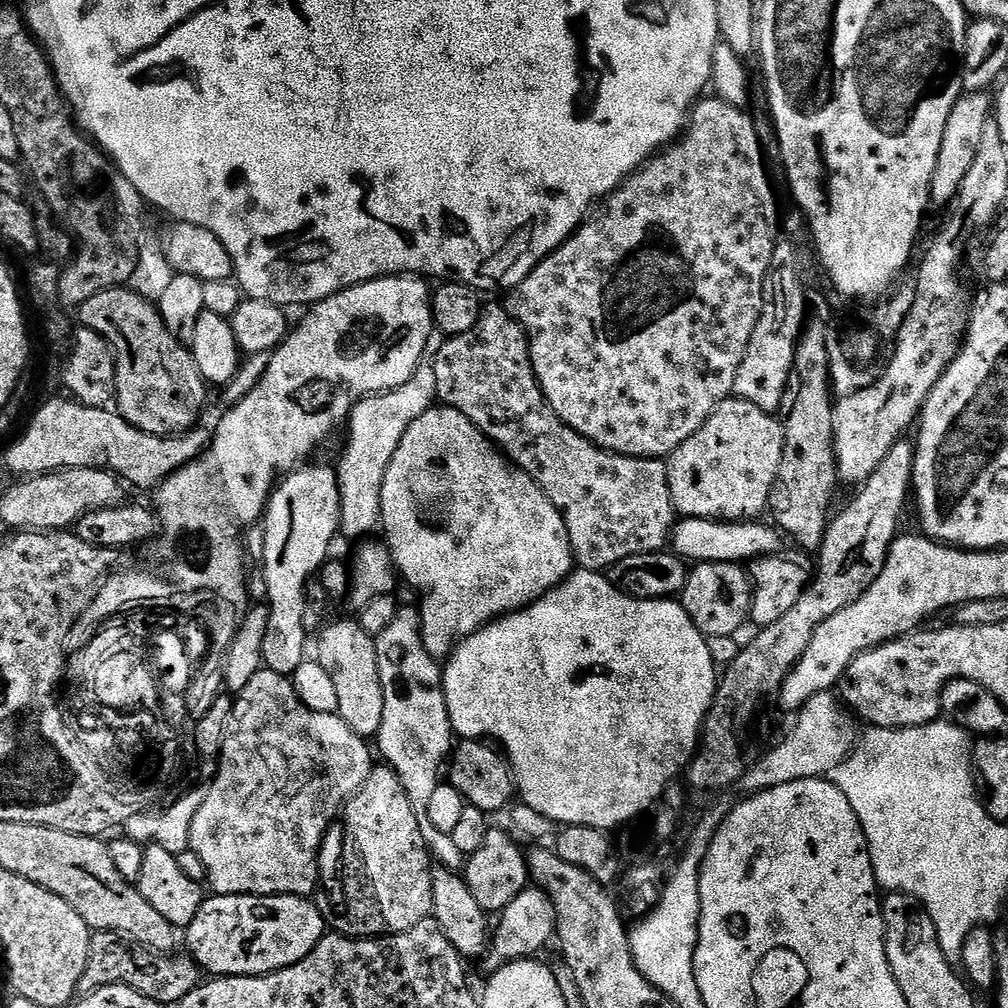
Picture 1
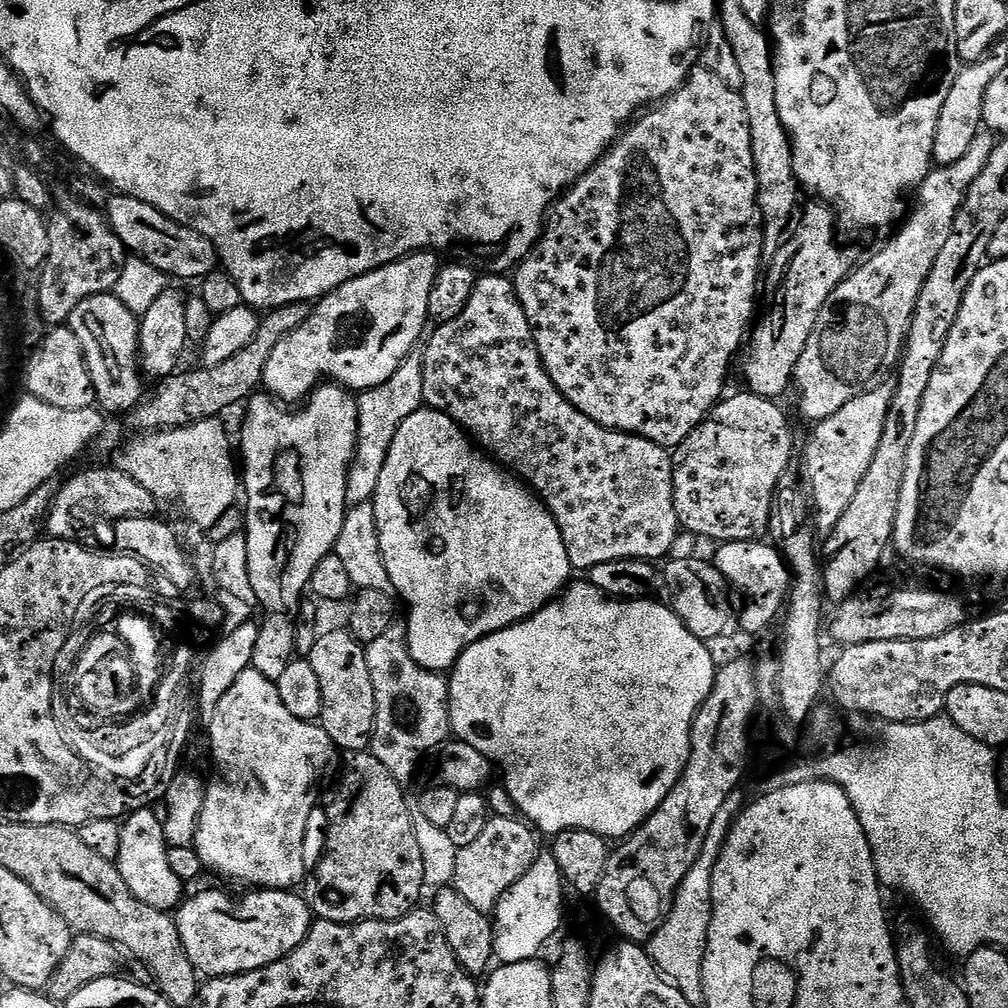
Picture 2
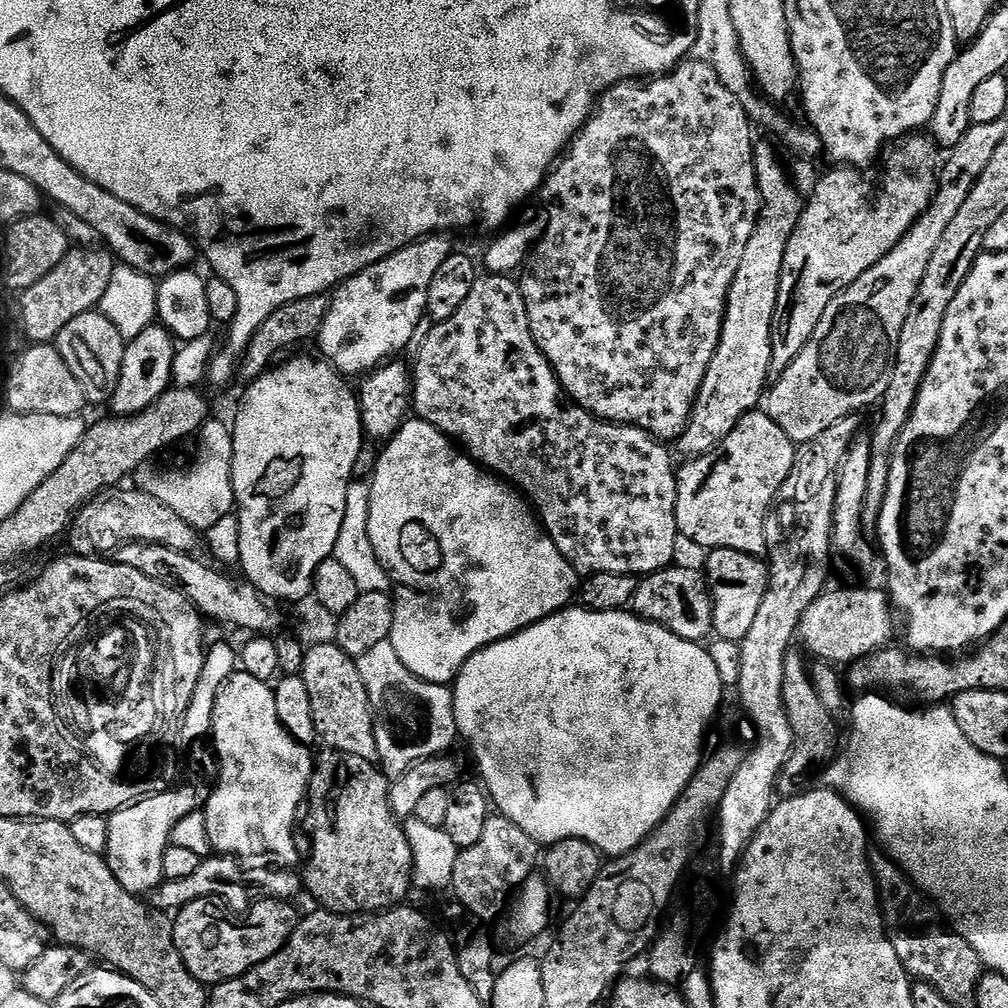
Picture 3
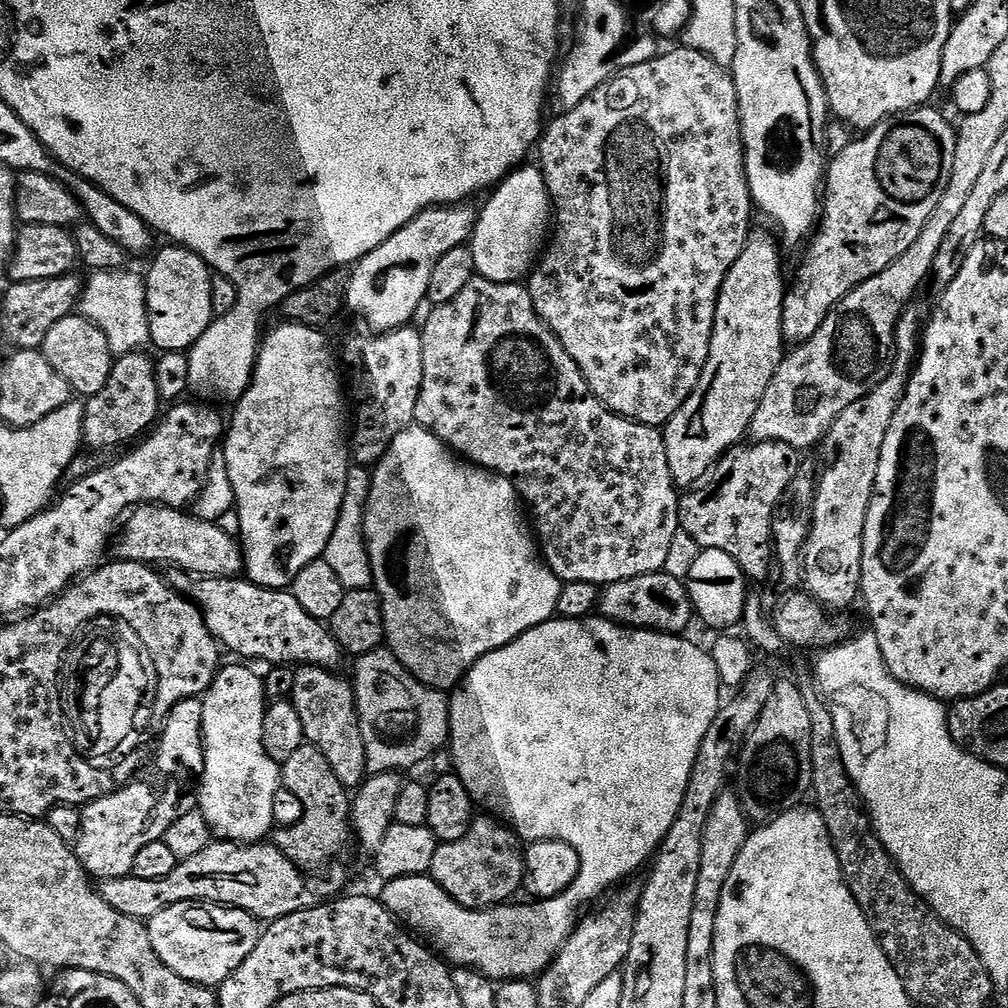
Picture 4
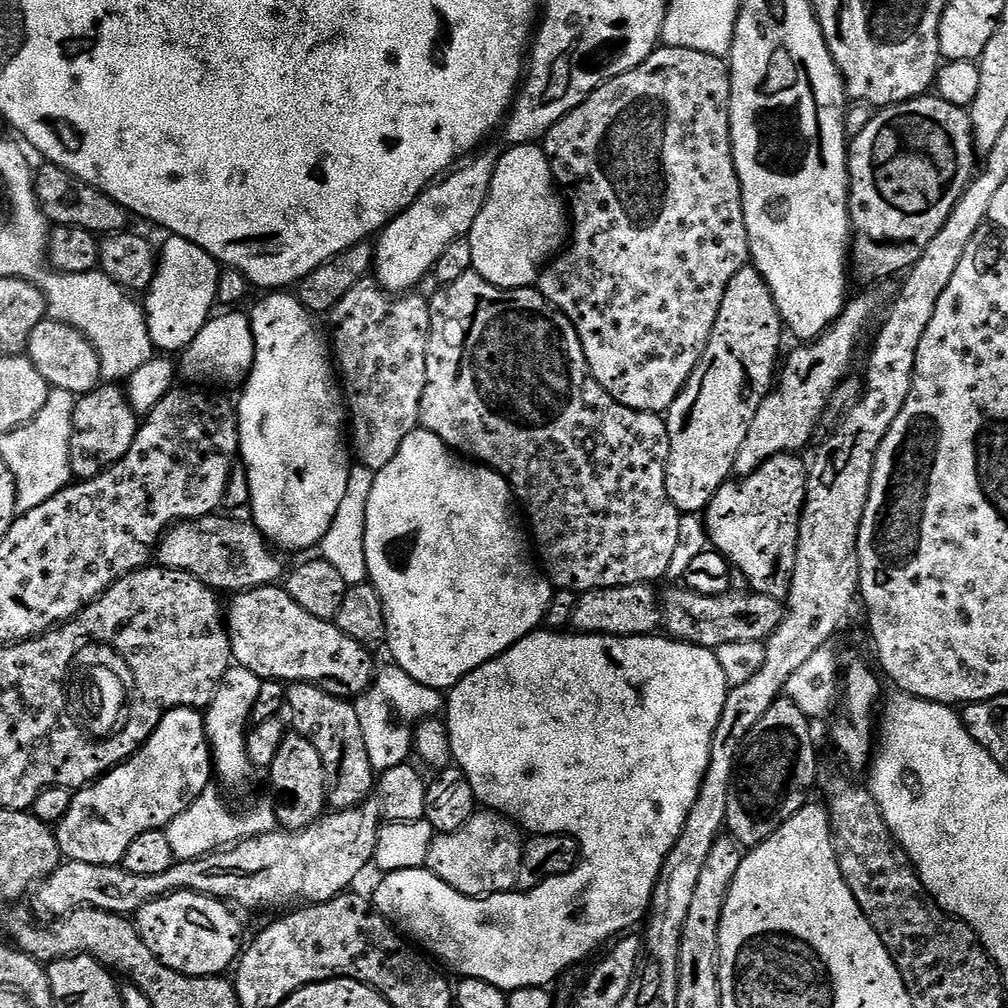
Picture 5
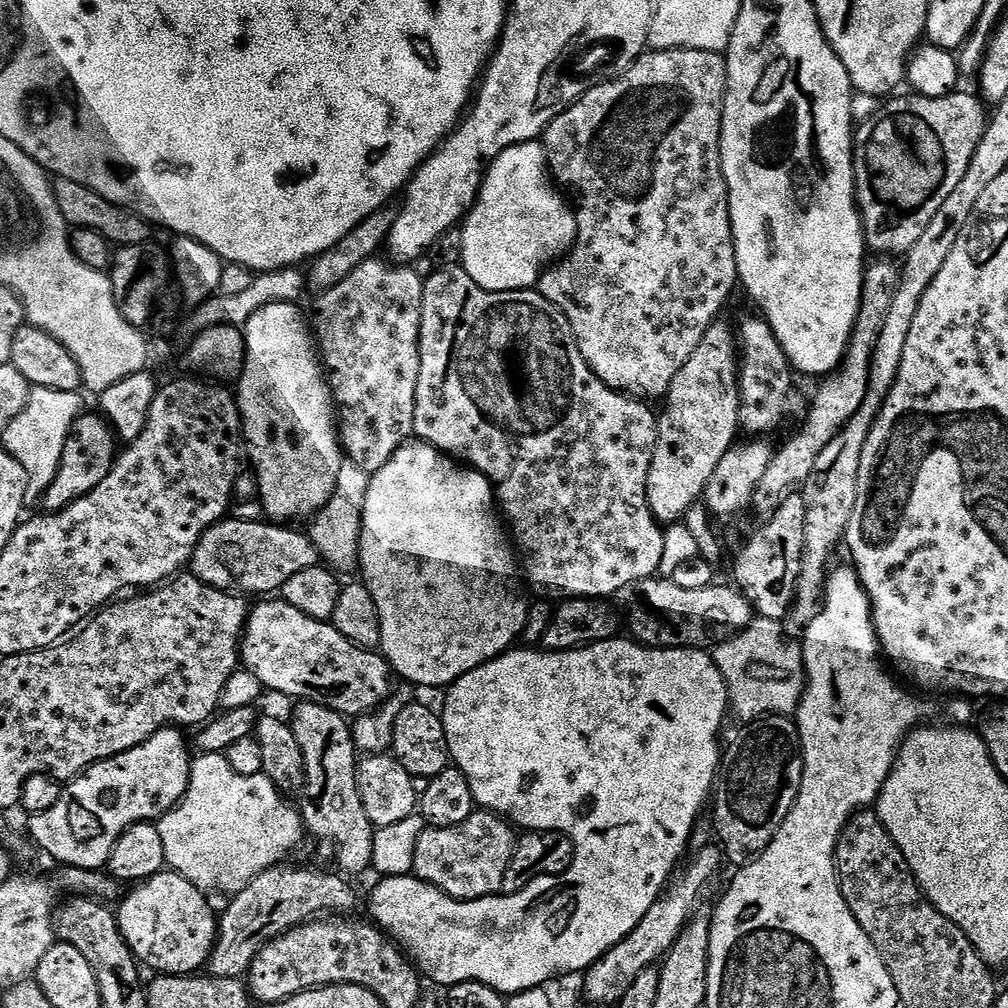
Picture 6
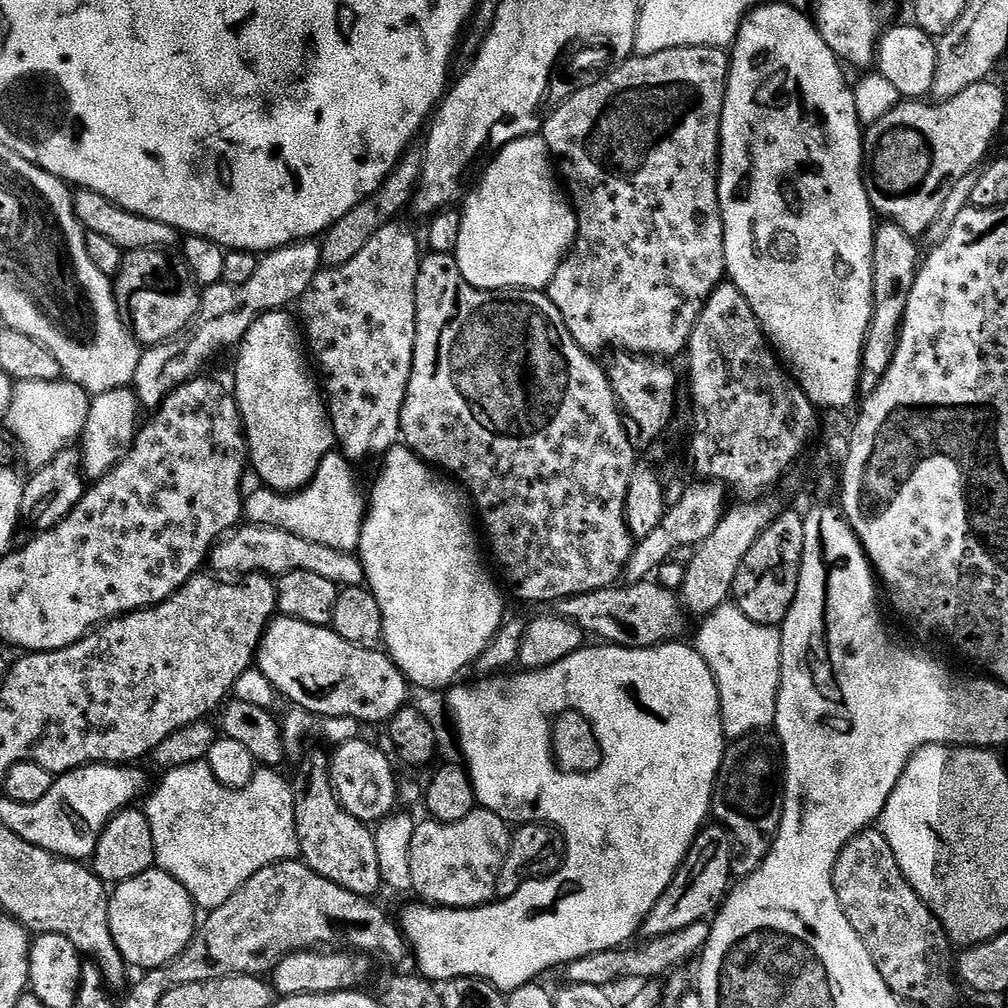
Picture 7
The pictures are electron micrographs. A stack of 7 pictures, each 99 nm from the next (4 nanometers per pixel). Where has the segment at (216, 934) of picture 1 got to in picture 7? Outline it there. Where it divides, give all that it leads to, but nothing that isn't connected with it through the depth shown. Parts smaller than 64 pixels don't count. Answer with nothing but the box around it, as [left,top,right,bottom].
[108,866,198,970]

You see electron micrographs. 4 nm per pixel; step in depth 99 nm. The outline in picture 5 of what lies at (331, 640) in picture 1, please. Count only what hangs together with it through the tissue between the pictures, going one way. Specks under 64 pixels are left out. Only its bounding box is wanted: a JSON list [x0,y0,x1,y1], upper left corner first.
[286,684,374,810]

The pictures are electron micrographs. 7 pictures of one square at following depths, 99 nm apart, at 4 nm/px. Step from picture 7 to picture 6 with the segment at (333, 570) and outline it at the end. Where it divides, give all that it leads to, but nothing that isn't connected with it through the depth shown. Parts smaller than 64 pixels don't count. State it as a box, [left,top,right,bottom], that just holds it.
[190,518,321,594]

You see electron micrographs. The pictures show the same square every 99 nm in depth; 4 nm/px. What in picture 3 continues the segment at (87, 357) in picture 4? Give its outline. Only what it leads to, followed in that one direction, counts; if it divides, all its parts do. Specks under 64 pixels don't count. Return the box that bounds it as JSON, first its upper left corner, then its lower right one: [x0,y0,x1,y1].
[54,310,126,405]

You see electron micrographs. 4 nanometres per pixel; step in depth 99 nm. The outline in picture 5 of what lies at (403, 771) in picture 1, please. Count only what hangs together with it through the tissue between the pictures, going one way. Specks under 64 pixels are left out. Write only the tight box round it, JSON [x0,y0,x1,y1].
[354,664,444,773]

